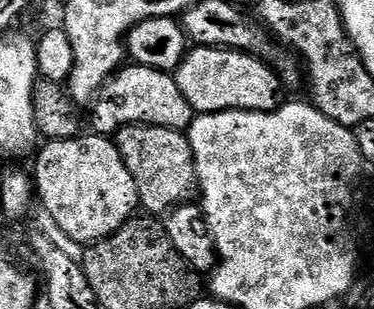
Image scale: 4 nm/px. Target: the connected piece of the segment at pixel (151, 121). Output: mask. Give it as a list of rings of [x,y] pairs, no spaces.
[[[136,65],[122,66],[117,74],[111,76],[97,92],[92,104],[89,119],[87,115],[87,127],[94,135],[106,137],[116,136],[123,127],[172,127],[174,129],[188,128],[195,118],[193,106],[183,97],[183,93],[177,85],[177,80],[172,74],[156,71],[150,67],[138,67]]]

